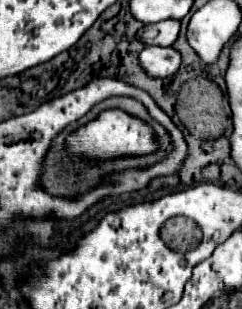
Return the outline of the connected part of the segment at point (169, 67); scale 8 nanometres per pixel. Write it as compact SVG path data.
M146 47L140 63L150 77L172 77L182 67L182 55L174 47Z

